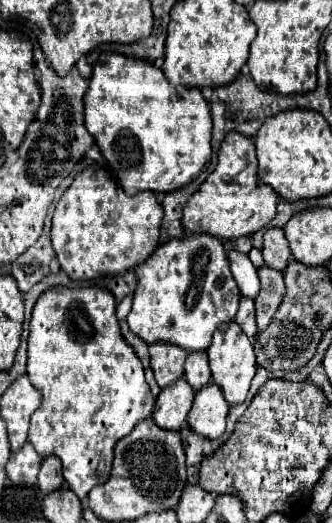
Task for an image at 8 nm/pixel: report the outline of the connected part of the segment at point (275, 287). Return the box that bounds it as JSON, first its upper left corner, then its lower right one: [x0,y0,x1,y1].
[254,266,284,334]

